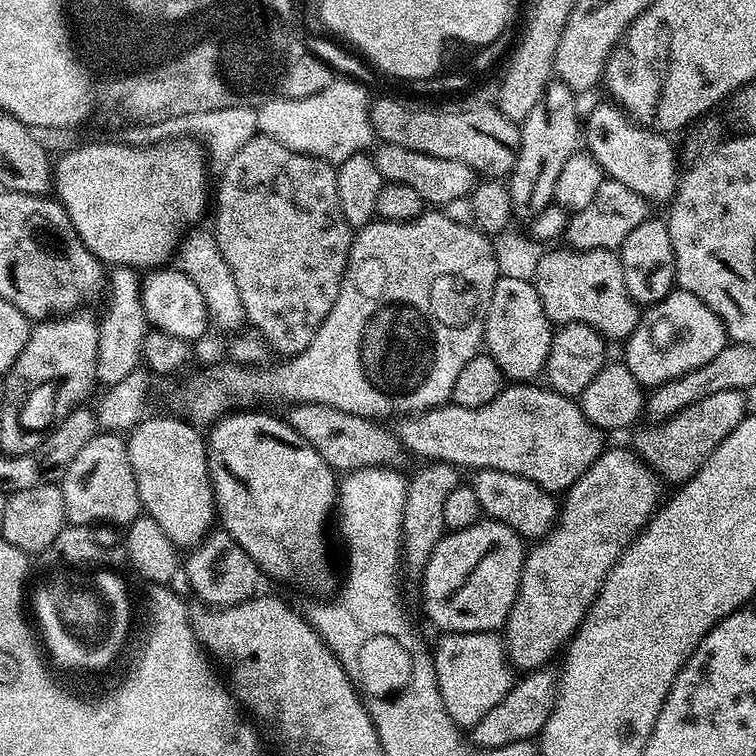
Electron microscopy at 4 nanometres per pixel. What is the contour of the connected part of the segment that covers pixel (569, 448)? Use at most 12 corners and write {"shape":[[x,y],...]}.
{"shape":[[532,382],[405,416],[405,453],[563,494],[605,451]]}

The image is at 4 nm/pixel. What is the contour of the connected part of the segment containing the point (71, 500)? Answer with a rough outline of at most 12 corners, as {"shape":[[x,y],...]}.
{"shape":[[101,431],[62,481],[69,525],[141,515],[125,437]]}

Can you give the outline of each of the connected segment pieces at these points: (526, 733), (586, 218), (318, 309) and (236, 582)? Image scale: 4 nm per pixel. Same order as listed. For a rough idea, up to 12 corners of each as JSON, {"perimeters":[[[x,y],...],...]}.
{"perimeters":[[[548,666],[521,675],[470,730],[477,748],[532,740],[556,708]],[[605,178],[571,213],[567,247],[619,250],[650,219],[630,186]],[[257,134],[214,235],[284,358],[338,298],[354,229],[336,168]],[[223,530],[182,560],[201,605],[229,608],[261,591],[260,567]]]}

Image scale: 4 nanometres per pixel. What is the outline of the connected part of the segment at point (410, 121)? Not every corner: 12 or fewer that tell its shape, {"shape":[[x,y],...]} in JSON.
{"shape":[[371,101],[377,141],[511,173],[520,124],[488,104],[461,112]]}

